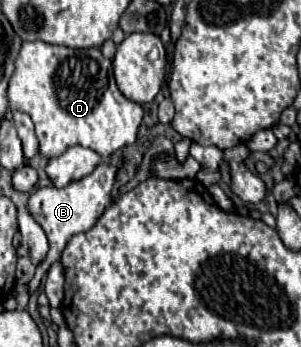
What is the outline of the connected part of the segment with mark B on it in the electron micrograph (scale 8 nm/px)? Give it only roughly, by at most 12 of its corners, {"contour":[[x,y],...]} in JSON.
{"contour":[[121,156],[65,188],[37,188],[27,210],[45,230],[49,254],[29,282],[61,258],[111,204]]}

